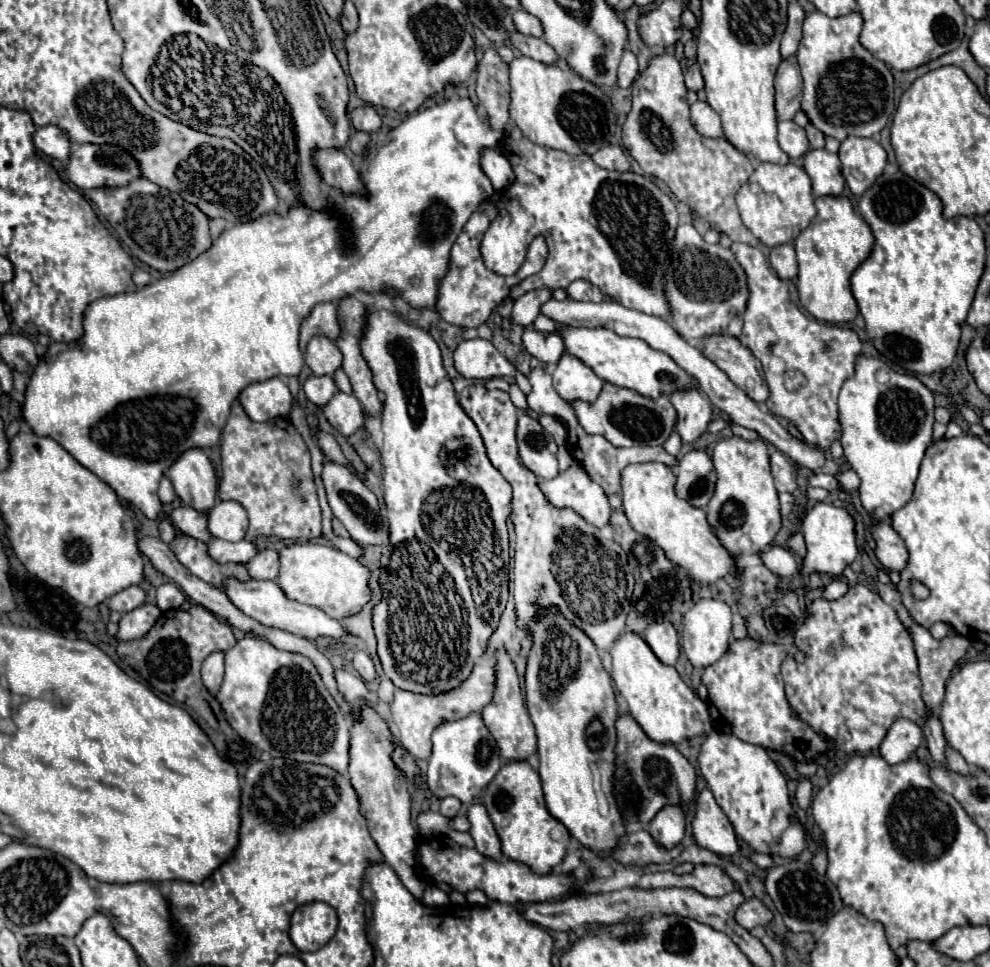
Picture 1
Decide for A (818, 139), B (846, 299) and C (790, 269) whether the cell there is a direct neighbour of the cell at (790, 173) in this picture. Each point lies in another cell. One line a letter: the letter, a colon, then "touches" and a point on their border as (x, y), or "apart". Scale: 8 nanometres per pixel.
A: apart
B: touches (810, 221)
C: touches (780, 244)

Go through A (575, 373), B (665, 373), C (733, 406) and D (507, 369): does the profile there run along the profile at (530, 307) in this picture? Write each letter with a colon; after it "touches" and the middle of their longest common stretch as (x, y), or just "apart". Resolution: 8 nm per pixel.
A: apart
B: touches (535, 319)
C: touches (543, 303)
D: apart

